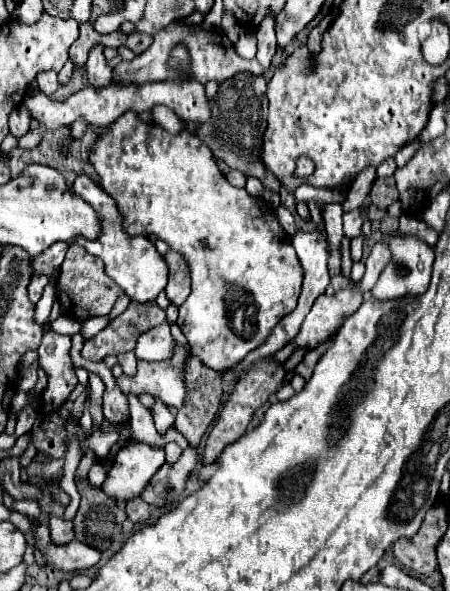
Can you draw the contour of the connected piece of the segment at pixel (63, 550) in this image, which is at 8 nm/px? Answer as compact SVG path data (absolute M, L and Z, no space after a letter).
M38 525L34 529L34 541L36 541L36 549L46 557L46 561L66 573L90 569L102 557L98 551L94 551L92 547L86 547L78 539L72 539L66 545L52 545L50 531L46 525Z

